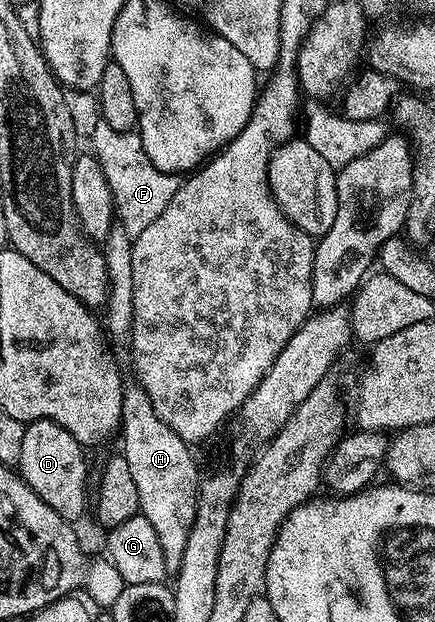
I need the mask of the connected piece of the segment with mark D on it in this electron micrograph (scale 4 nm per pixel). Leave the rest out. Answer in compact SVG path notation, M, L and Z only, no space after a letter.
M34 420L26 423L23 434L23 451L19 453L16 471L65 520L77 522L85 512L85 479L89 472L85 469L86 449L63 426L54 420Z

